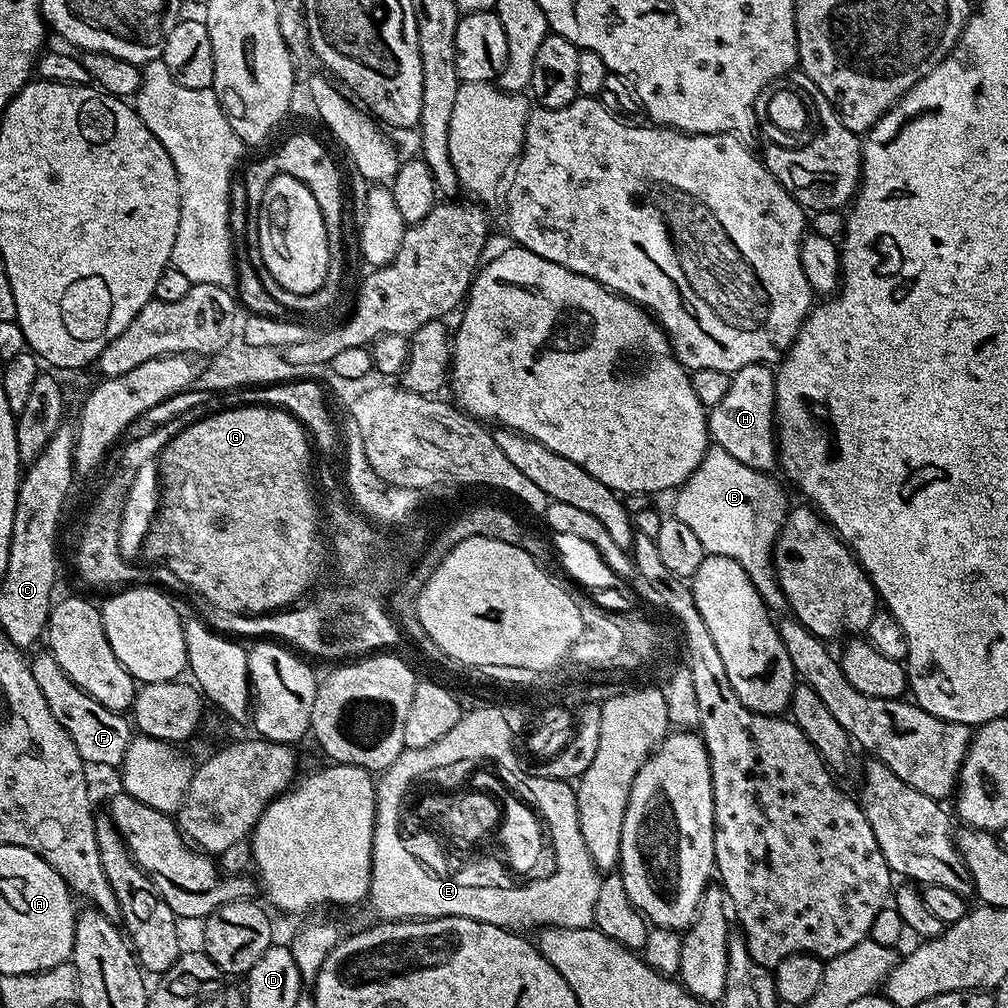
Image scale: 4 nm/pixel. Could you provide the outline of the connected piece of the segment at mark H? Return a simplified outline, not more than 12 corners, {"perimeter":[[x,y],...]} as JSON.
{"perimeter":[[767,364],[731,373],[708,412],[715,447],[771,473],[776,374]]}

